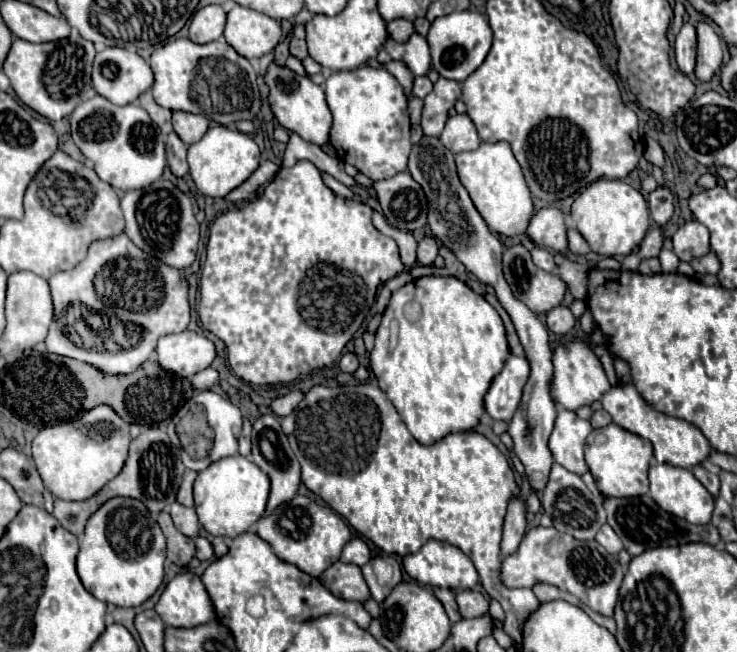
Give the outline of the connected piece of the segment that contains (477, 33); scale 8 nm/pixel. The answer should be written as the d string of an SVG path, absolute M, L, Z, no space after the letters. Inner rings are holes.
M463 10L463 12L453 12L453 14L437 18L427 32L427 42L429 42L431 58L433 58L433 70L441 78L463 82L471 72L475 72L483 64L491 48L491 34L493 32L487 18L479 12Z

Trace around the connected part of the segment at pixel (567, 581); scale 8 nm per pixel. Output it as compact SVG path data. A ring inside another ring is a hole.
M531 528L521 540L517 552L503 556L501 560L501 582L507 588L531 588L537 582L553 584L575 598L579 598L593 612L603 616L613 616L617 604L619 586L623 582L623 568L617 556L611 556L595 540L575 540L555 528Z

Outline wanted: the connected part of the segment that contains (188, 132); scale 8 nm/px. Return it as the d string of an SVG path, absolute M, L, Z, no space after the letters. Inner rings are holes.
M173 112L173 130L185 144L199 142L203 134L209 128L209 120L201 114L191 114L191 112Z

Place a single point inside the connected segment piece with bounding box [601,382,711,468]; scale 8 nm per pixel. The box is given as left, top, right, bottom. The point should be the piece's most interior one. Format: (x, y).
(677, 442)

